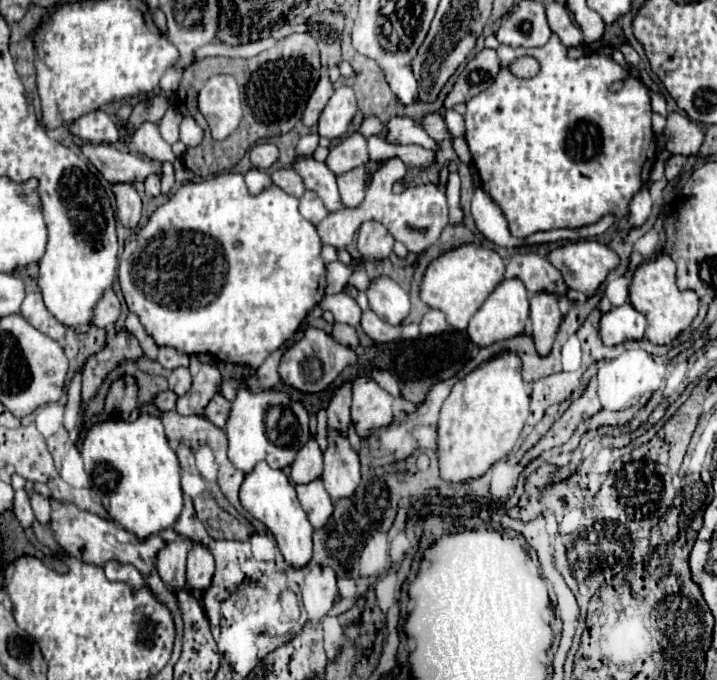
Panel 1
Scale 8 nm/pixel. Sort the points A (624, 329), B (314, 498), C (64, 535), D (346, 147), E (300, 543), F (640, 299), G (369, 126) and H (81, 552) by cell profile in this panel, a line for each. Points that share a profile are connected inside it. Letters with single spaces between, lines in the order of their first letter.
A
B
C H
D
E
F
G

